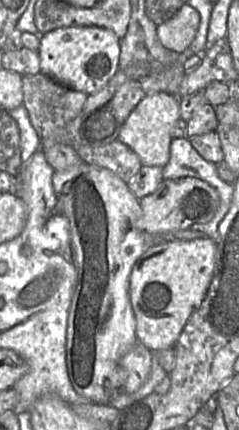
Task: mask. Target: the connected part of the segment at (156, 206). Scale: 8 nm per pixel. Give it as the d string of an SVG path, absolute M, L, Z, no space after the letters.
M194 177L164 179L155 192L139 199L139 204L142 217L138 228L150 234L164 234L212 220L220 205L220 195L210 184Z

